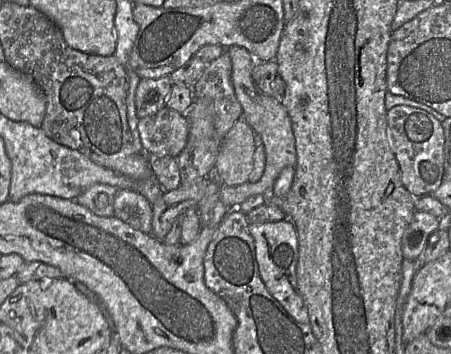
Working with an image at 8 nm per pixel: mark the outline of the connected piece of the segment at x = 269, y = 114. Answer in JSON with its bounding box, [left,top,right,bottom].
[219,46,297,210]

